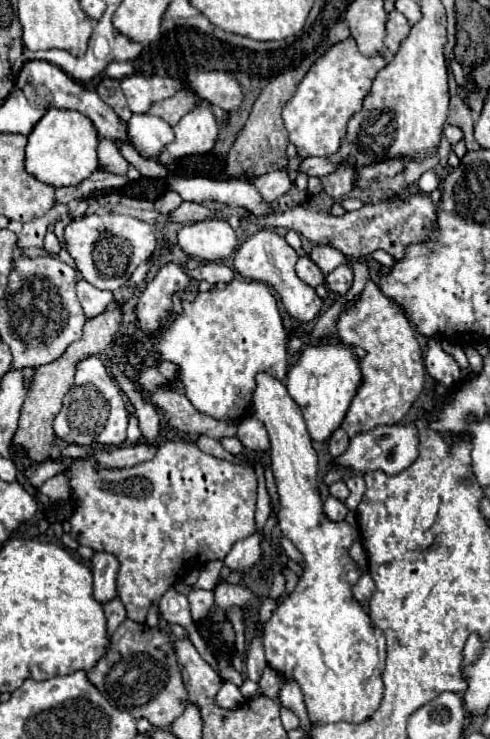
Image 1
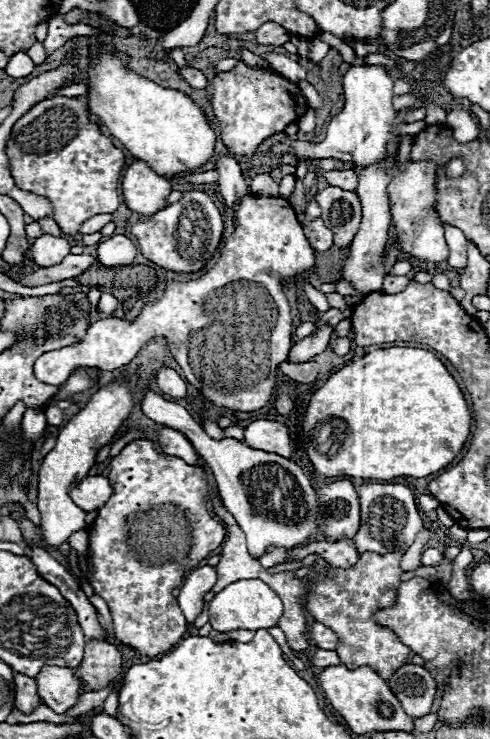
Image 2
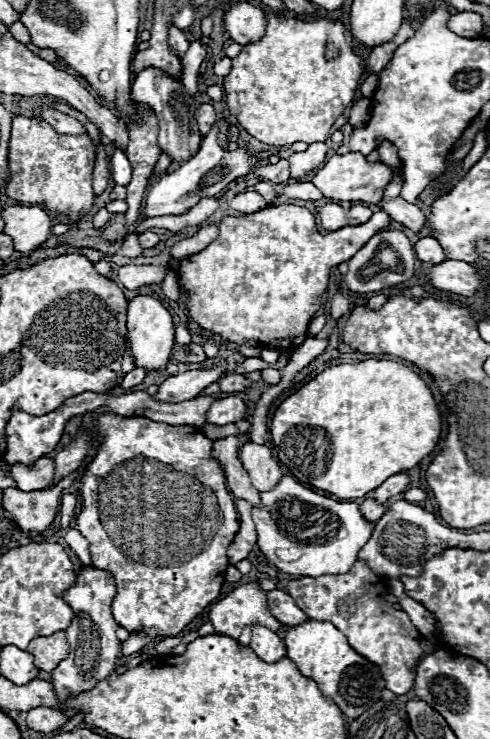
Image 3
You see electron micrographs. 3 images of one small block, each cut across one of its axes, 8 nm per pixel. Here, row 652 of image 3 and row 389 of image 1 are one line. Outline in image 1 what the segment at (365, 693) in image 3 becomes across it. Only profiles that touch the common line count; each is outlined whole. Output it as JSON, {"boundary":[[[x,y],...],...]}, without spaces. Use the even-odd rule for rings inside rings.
{"boundary":[[[324,338],[318,344],[308,344],[300,350],[298,362],[288,370],[286,388],[292,400],[300,406],[306,420],[310,438],[322,442],[342,424],[348,406],[362,384],[360,358],[364,358],[362,348],[346,346],[340,338]]]}

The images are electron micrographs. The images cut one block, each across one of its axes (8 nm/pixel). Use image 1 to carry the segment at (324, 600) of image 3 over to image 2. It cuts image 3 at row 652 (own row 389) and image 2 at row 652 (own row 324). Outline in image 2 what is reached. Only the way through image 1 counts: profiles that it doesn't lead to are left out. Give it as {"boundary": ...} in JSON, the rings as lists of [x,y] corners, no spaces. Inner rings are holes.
{"boundary":[[[394,550],[386,556],[380,556],[376,552],[366,552],[358,558],[358,562],[352,568],[334,568],[334,576],[330,578],[328,572],[322,572],[322,578],[316,576],[308,582],[308,596],[306,596],[306,608],[308,614],[316,620],[328,626],[338,636],[338,656],[342,664],[348,668],[358,668],[362,664],[374,668],[384,680],[388,680],[402,664],[408,664],[412,650],[400,642],[400,638],[386,626],[380,626],[376,618],[372,618],[376,612],[394,606],[396,602],[396,590],[402,582],[402,568],[400,558],[404,550]]]}

